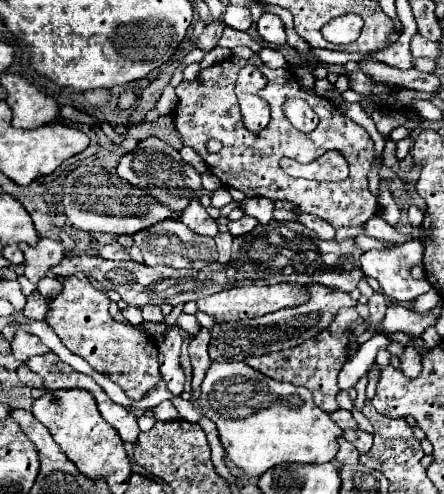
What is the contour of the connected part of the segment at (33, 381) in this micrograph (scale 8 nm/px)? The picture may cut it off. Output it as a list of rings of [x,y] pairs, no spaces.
[[[20,364],[20,366],[16,368],[16,374],[18,374],[18,378],[20,378],[26,386],[30,386],[30,388],[44,388],[42,378],[40,378],[38,374],[34,374],[26,364]]]

